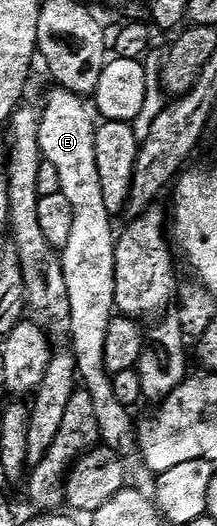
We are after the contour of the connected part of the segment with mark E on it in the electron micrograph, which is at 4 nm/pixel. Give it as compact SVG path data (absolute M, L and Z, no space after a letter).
M51 87L51 90L47 93L47 98L41 101L41 108L39 110L39 126L37 127L37 141L39 143L39 152L42 160L53 163L53 168L57 171L57 179L59 180L59 192L65 195L65 199L69 199L69 203L73 207L73 224L71 224L69 230L69 239L65 239L65 243L58 250L59 262L61 263L61 271L63 272L63 278L65 279L65 291L67 292L67 298L69 299L69 315L67 316L65 325L66 328L71 328L71 345L69 345L69 351L75 357L75 371L78 380L81 382L82 388L89 391L89 395L93 399L93 408L97 411L97 427L99 428L99 436L102 444L109 446L111 449L115 449L119 452L120 457L127 459L130 458L130 453L134 454L137 449L137 433L133 428L133 421L131 425L131 417L129 414L128 406L122 405L116 395L113 393L113 387L111 386L112 374L107 372L105 363L103 362L103 352L105 351L105 331L109 327L111 318L113 316L114 305L114 247L116 240L116 230L111 230L111 221L113 221L113 215L105 207L105 195L101 195L101 178L97 175L97 155L95 154L95 126L96 122L91 121L91 115L93 117L92 110L89 108L82 96L78 93L74 93L72 89L60 89L58 87Z

